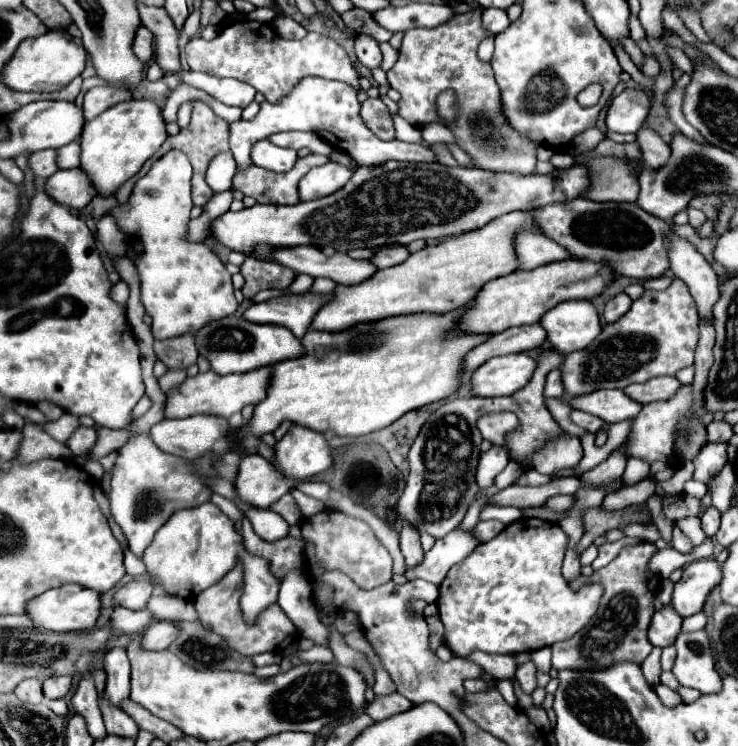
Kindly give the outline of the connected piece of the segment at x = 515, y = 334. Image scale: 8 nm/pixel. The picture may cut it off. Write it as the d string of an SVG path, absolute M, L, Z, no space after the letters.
M540 324L508 328L500 334L494 334L490 340L486 340L484 344L480 344L472 352L468 352L468 356L464 358L466 372L480 368L484 362L488 362L490 358L496 358L496 356L542 348L546 338L548 338L546 330Z

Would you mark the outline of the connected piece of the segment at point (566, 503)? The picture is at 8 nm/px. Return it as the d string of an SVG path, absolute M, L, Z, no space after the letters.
M552 496L552 500L548 500L544 506L562 512L562 510L566 510L566 508L572 508L574 500L576 500L574 496Z

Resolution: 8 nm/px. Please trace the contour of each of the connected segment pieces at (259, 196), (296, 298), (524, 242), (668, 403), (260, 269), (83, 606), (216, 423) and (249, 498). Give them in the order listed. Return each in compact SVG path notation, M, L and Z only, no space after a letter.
M308 154L304 158L298 158L298 162L290 172L282 174L252 166L250 170L236 174L234 186L244 196L256 198L260 204L298 204L300 202L298 182L302 180L304 172L308 172L314 166L322 166L326 162L328 156Z
M290 294L278 296L260 304L250 304L244 312L244 318L256 324L278 324L294 332L296 338L302 338L316 316L316 312L328 302L328 294Z
M522 230L516 238L516 252L520 258L522 270L532 270L536 266L544 266L548 262L558 262L570 258L560 244L552 238L544 236L538 230Z
M690 386L678 388L678 392L670 400L652 402L652 404L642 406L640 414L634 418L634 426L632 426L632 432L628 436L628 446L626 446L628 456L644 458L650 464L656 462L656 460L672 462L672 446L674 446L674 438L676 438L676 424L682 418L690 418L692 412L694 412L694 394L692 394Z
M246 258L246 262L240 266L240 274L244 276L246 284L242 288L244 298L252 298L254 294L258 294L260 290L266 288L288 288L288 284L292 284L294 280L294 272L280 266L280 264L272 264L272 262L260 262L256 258Z
M64 584L60 588L52 588L40 596L36 596L36 600L32 600L32 604L28 604L28 614L32 616L32 620L36 622L36 626L40 630L52 630L52 632L82 632L82 630L90 630L94 628L98 616L100 616L100 598L102 594L78 584Z
M210 414L182 420L162 420L150 430L150 438L160 450L192 462L212 452L212 446L228 434L228 420Z
M248 454L240 460L234 486L240 500L256 508L268 508L292 490L288 478L260 454Z

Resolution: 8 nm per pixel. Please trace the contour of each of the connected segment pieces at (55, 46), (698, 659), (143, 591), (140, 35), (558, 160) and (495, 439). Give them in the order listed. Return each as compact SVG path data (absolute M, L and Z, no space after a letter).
M66 30L46 32L38 38L28 38L16 50L8 68L4 68L4 84L20 92L54 92L68 86L76 76L82 74L86 66L86 50L80 38L72 38Z
M706 630L680 632L674 646L678 658L672 672L682 686L696 688L702 694L716 694L722 690L722 678L716 670Z
M132 580L130 584L122 586L114 594L114 600L116 600L116 604L124 604L126 608L142 610L150 600L152 590L154 590L152 582L148 582L148 580Z
M138 26L132 50L142 62L148 62L152 58L152 54L154 54L154 36L146 26Z
M554 152L554 156L550 158L550 164L554 168L570 168L574 166L574 156L568 152Z
M502 412L502 414L488 414L478 420L478 430L482 436L496 444L496 446L506 446L506 436L518 428L518 418L512 412Z

